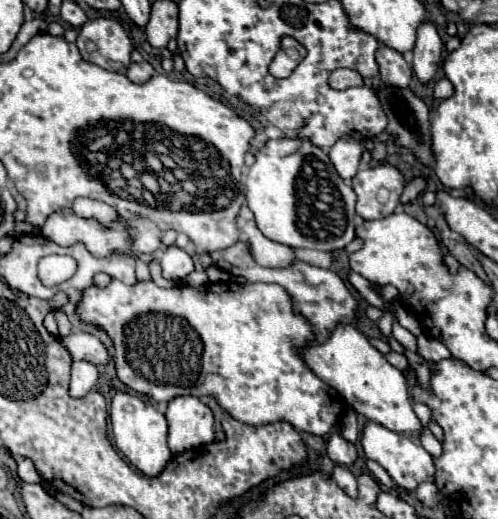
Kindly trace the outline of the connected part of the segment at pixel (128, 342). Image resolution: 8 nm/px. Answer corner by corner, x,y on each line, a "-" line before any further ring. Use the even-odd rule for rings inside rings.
111,280
105,288
99,288
99,286
91,286
83,292
83,298
81,298
81,304
77,306
77,316
83,320
83,322
91,322
91,324
97,324
101,326
109,338
113,340
113,348
115,348
115,370
117,370
117,376
119,380
135,390
137,394
145,394
149,396
151,400
155,402
171,402
173,398
177,396
201,396
203,394
209,394
217,400
217,404
227,412
231,414
235,420
239,422
245,422
245,424
271,424
271,422
289,422
295,430
299,432
309,432
309,434
317,434
317,436
325,436
331,432
331,428
337,424
337,414
339,414
339,408
337,404
333,402
333,396
329,392
329,388
323,384
323,380
319,380
305,364
303,360
297,356
295,352
295,346
305,346
307,342
313,342
315,336
311,332
311,326
309,322
295,314
293,312
293,306
291,306
291,298
289,294
277,286
277,284
231,284
231,282
225,282
225,284
205,284
205,286
199,286
199,288
193,288
193,286
173,286
173,288
159,288
155,286
153,282
137,282
135,286
127,286
119,280

